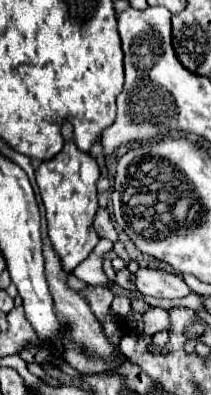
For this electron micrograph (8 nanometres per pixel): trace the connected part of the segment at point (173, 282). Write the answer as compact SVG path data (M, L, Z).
M140 268L136 272L136 288L144 296L168 298L168 300L184 298L192 292L178 274L170 274L164 270L152 270L152 268Z

